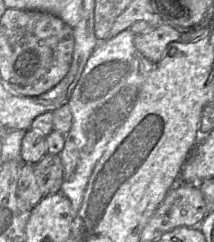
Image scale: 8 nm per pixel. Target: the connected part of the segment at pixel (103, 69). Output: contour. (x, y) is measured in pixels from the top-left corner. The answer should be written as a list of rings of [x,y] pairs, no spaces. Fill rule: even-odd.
[[[126,29],[114,37],[100,41],[89,57],[67,103],[72,112],[72,125],[65,135],[64,147],[58,153],[63,166],[60,192],[70,200],[73,211],[76,213],[82,204],[92,171],[114,133],[99,134],[91,130],[92,115],[123,88],[140,89],[156,65],[136,49],[134,37],[135,34],[131,29]]]

